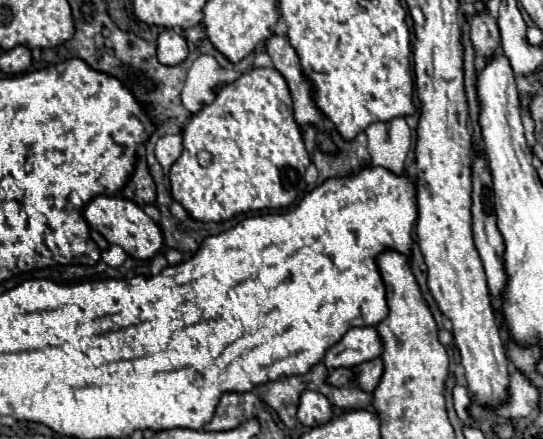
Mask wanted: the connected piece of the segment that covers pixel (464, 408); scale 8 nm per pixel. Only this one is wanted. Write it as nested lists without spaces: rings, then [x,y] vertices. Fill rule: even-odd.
[[[457,384],[457,386],[453,388],[453,400],[455,400],[457,416],[459,416],[463,422],[467,422],[467,420],[469,420],[469,406],[471,406],[471,396],[469,396],[467,388],[461,386],[461,384]]]

